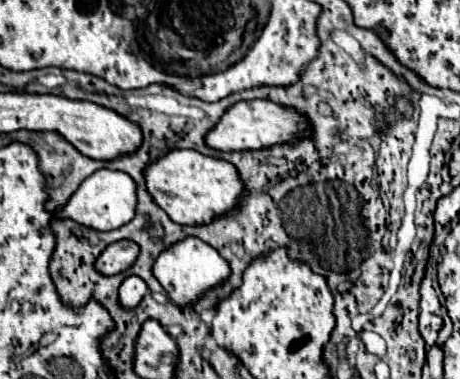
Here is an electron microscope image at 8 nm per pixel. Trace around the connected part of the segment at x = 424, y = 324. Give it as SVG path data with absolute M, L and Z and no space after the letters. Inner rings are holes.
M433 257L429 261L429 273L425 274L420 285L420 305L419 305L419 332L421 337L425 339L425 349L429 351L435 341L437 341L437 333L443 327L443 319L441 319L441 303L437 299L437 293L433 289L433 281L431 281L431 269L435 265Z

